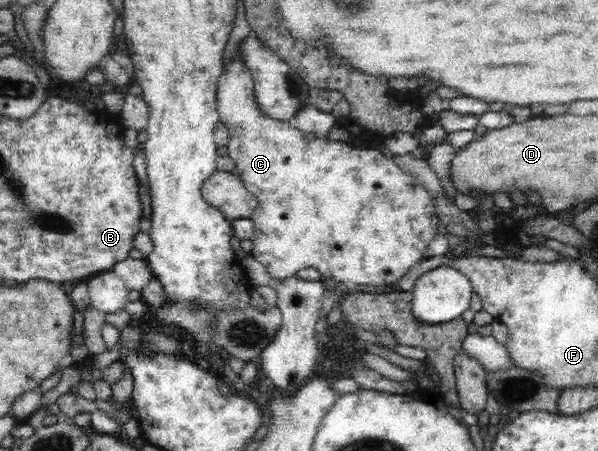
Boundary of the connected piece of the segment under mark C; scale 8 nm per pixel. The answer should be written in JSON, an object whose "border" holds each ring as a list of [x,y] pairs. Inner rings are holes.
{"border":[[[239,56],[235,58],[235,61],[231,63],[231,67],[227,67],[224,69],[223,75],[219,78],[217,91],[216,91],[216,104],[217,104],[217,113],[219,116],[219,122],[223,123],[225,127],[229,130],[229,141],[227,145],[227,152],[228,156],[233,160],[235,164],[235,172],[237,173],[241,182],[243,182],[243,186],[245,189],[253,194],[257,199],[257,208],[253,215],[250,217],[253,220],[254,228],[255,228],[255,235],[252,237],[253,242],[253,249],[251,255],[264,266],[267,270],[267,273],[273,279],[287,279],[288,277],[295,276],[295,273],[303,268],[313,267],[322,279],[330,278],[335,281],[335,283],[353,283],[353,285],[373,285],[373,287],[387,287],[388,285],[394,285],[397,283],[404,275],[409,273],[411,267],[413,267],[418,261],[421,261],[425,256],[423,253],[427,250],[429,243],[431,240],[439,233],[437,228],[439,227],[440,221],[435,213],[434,201],[431,200],[431,196],[429,192],[426,190],[426,187],[423,187],[414,177],[411,177],[409,174],[404,172],[402,168],[400,168],[392,159],[388,159],[383,153],[379,152],[379,150],[375,150],[373,148],[365,148],[365,149],[357,149],[350,147],[347,143],[342,142],[341,140],[327,140],[325,136],[322,137],[314,137],[310,138],[310,136],[305,135],[303,131],[295,126],[292,120],[281,120],[281,119],[274,119],[270,115],[265,115],[258,106],[255,90],[254,90],[254,79],[251,76],[251,73],[248,71],[247,67],[244,67],[243,61],[240,59]]]}

